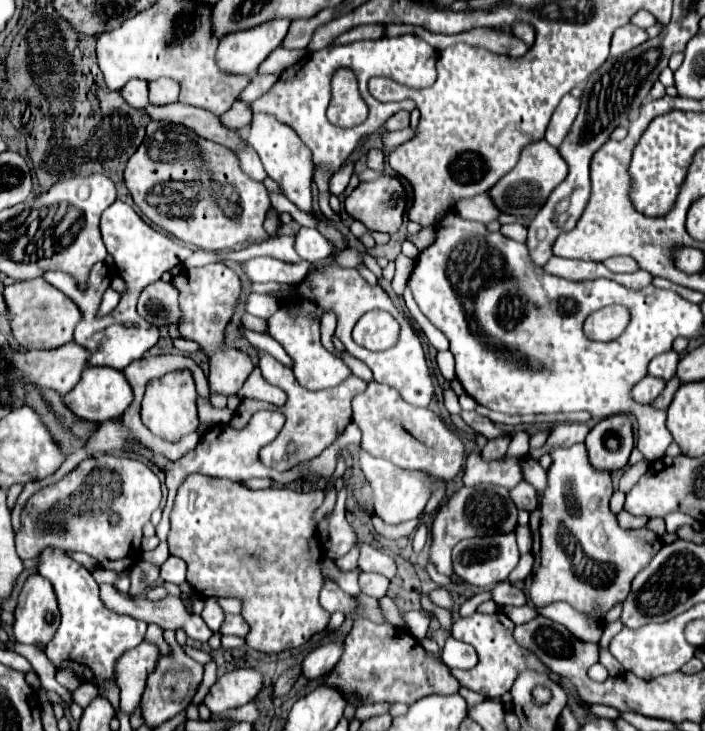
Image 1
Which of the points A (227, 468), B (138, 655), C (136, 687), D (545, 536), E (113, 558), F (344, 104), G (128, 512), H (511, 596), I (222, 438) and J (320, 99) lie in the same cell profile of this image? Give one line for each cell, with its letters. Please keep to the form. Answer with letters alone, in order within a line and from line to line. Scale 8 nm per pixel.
A I
B C
D
E G
F
H
J

